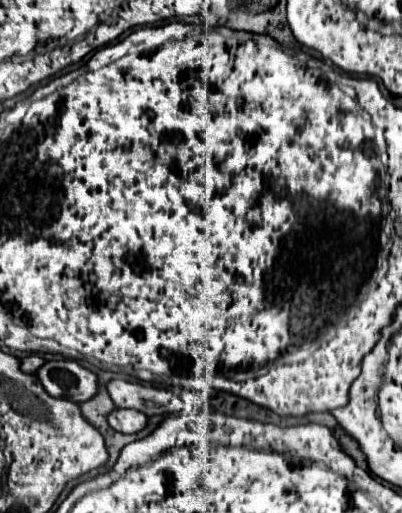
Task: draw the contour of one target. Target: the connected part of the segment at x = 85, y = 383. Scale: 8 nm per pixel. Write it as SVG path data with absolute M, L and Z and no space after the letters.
M49 360L37 370L37 378L55 398L85 402L97 392L97 376L75 360Z

